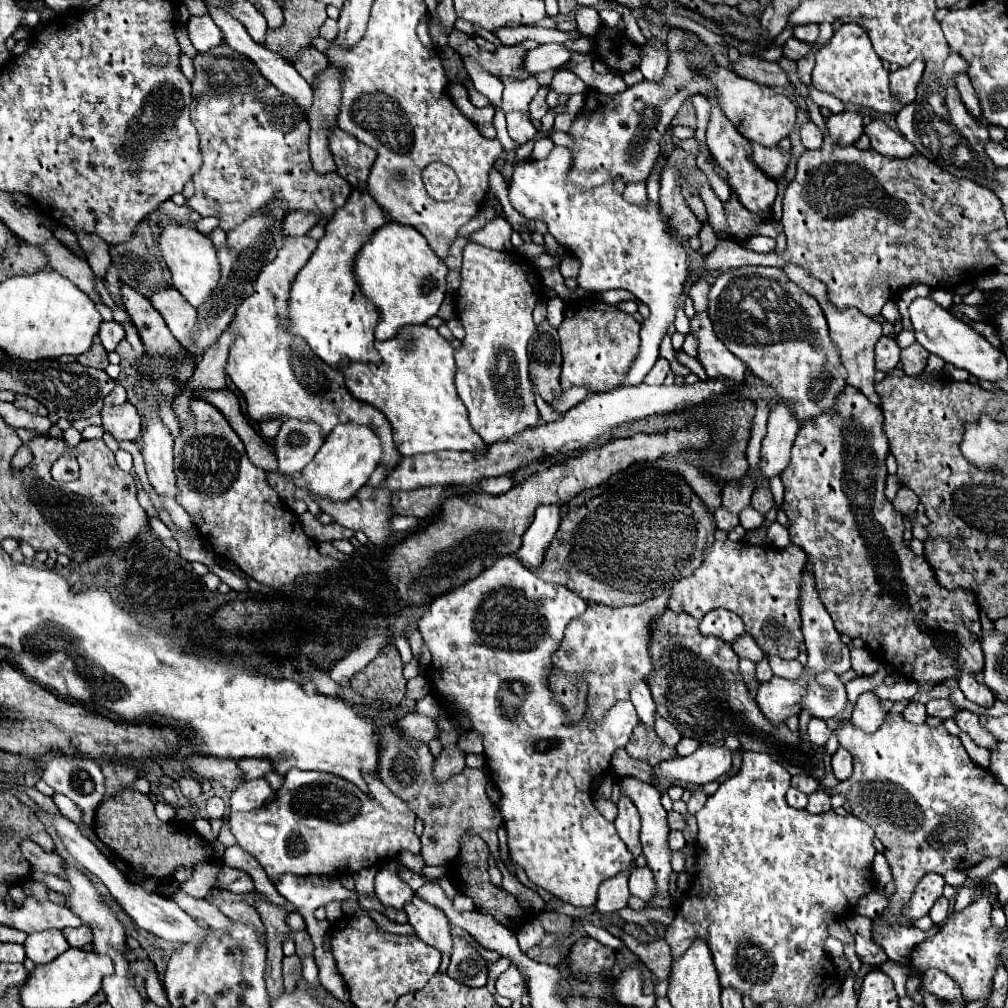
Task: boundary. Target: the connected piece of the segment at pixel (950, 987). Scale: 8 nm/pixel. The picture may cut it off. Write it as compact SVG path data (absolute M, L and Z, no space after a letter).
M929 968L925 974L923 974L923 990L927 990L929 994L933 994L937 1000L943 1000L943 1002L955 1002L955 1004L961 1004L963 1002L963 996L961 996L961 988L943 972L935 970L935 968Z

